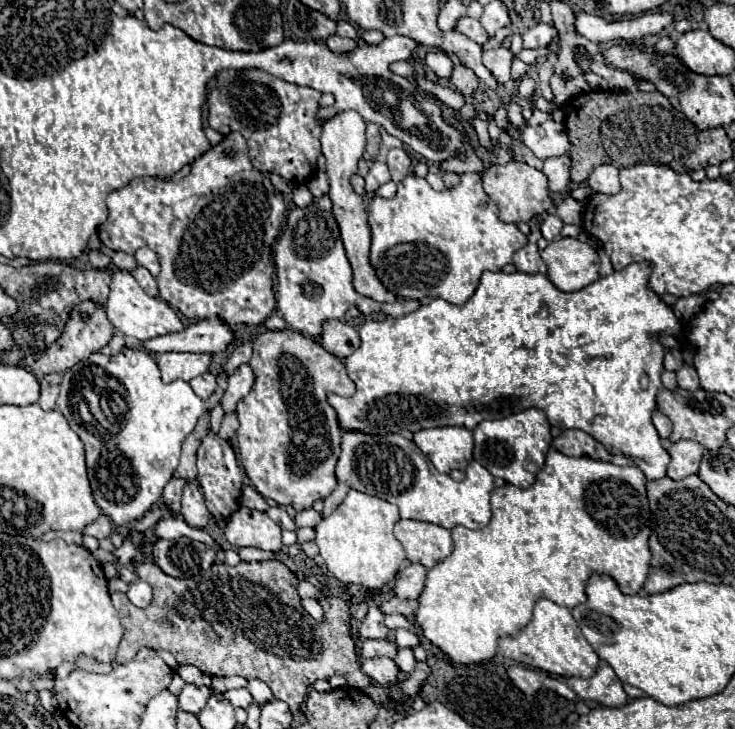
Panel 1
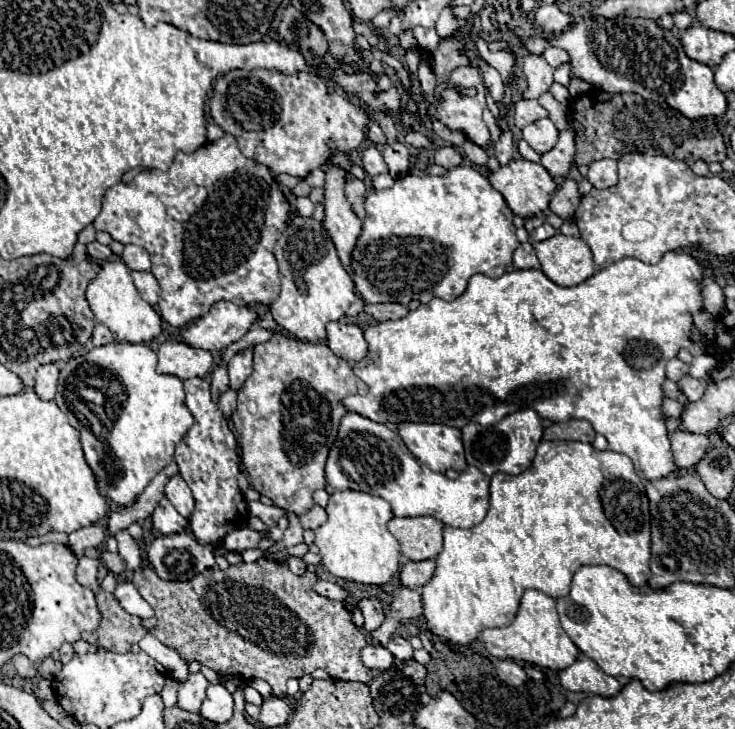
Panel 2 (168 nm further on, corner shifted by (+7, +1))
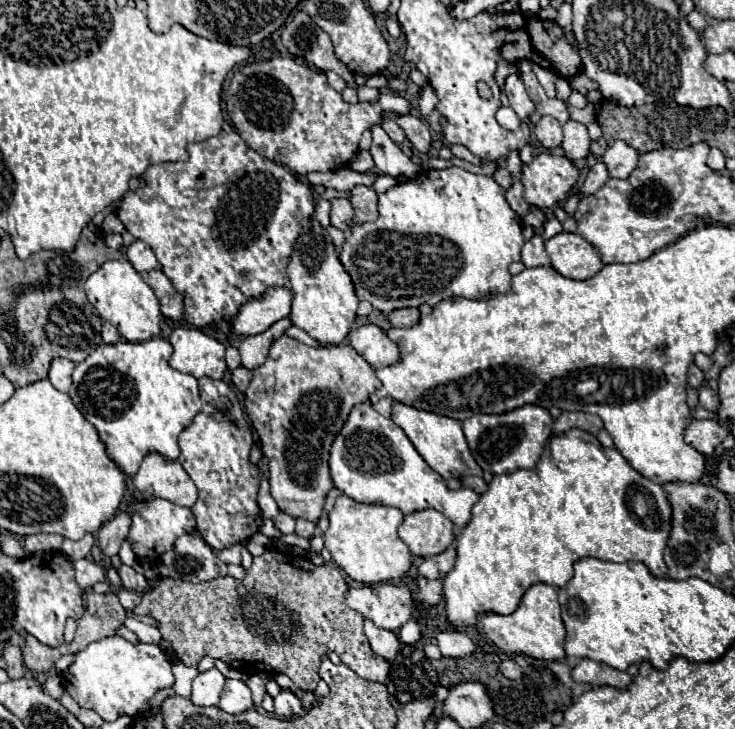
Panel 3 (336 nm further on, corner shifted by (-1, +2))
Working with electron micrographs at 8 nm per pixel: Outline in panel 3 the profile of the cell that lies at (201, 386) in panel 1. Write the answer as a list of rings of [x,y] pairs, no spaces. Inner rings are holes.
[[[202,377],[202,411],[180,433],[180,465],[198,487],[198,501],[192,507],[196,529],[212,549],[224,549],[250,539],[262,525],[262,513],[256,501],[260,471],[248,461],[254,445],[250,425],[244,419],[236,391],[226,381]]]

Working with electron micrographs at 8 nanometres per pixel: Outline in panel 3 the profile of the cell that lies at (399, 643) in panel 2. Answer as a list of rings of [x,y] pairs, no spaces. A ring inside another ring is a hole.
[[[410,619],[410,621],[400,629],[398,637],[400,637],[400,641],[402,641],[402,643],[406,643],[406,645],[416,643],[416,641],[420,639],[420,627],[418,627],[418,623]]]

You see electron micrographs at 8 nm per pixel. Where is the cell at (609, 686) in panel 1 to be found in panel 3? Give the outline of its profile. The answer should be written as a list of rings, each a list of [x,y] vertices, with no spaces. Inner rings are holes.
[[[582,659],[572,669],[572,679],[576,683],[588,683],[588,685],[610,685],[616,689],[624,689],[630,685],[630,675],[626,671],[616,671],[604,663],[596,663],[590,659]]]

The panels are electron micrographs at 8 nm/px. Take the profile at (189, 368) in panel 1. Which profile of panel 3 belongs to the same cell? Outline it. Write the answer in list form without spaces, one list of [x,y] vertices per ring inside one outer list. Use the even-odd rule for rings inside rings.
[[[180,327],[172,331],[170,343],[174,347],[174,353],[168,361],[170,367],[182,373],[190,373],[196,379],[200,377],[222,379],[224,377],[226,347],[220,341],[204,335],[200,329]]]

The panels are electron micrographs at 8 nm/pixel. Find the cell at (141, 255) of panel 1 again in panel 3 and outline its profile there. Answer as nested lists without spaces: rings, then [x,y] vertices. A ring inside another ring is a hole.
[[[134,241],[134,243],[128,247],[126,255],[128,255],[130,263],[134,265],[134,269],[136,269],[138,273],[148,273],[148,271],[160,267],[156,255],[152,253],[152,249],[150,249],[144,241]]]

